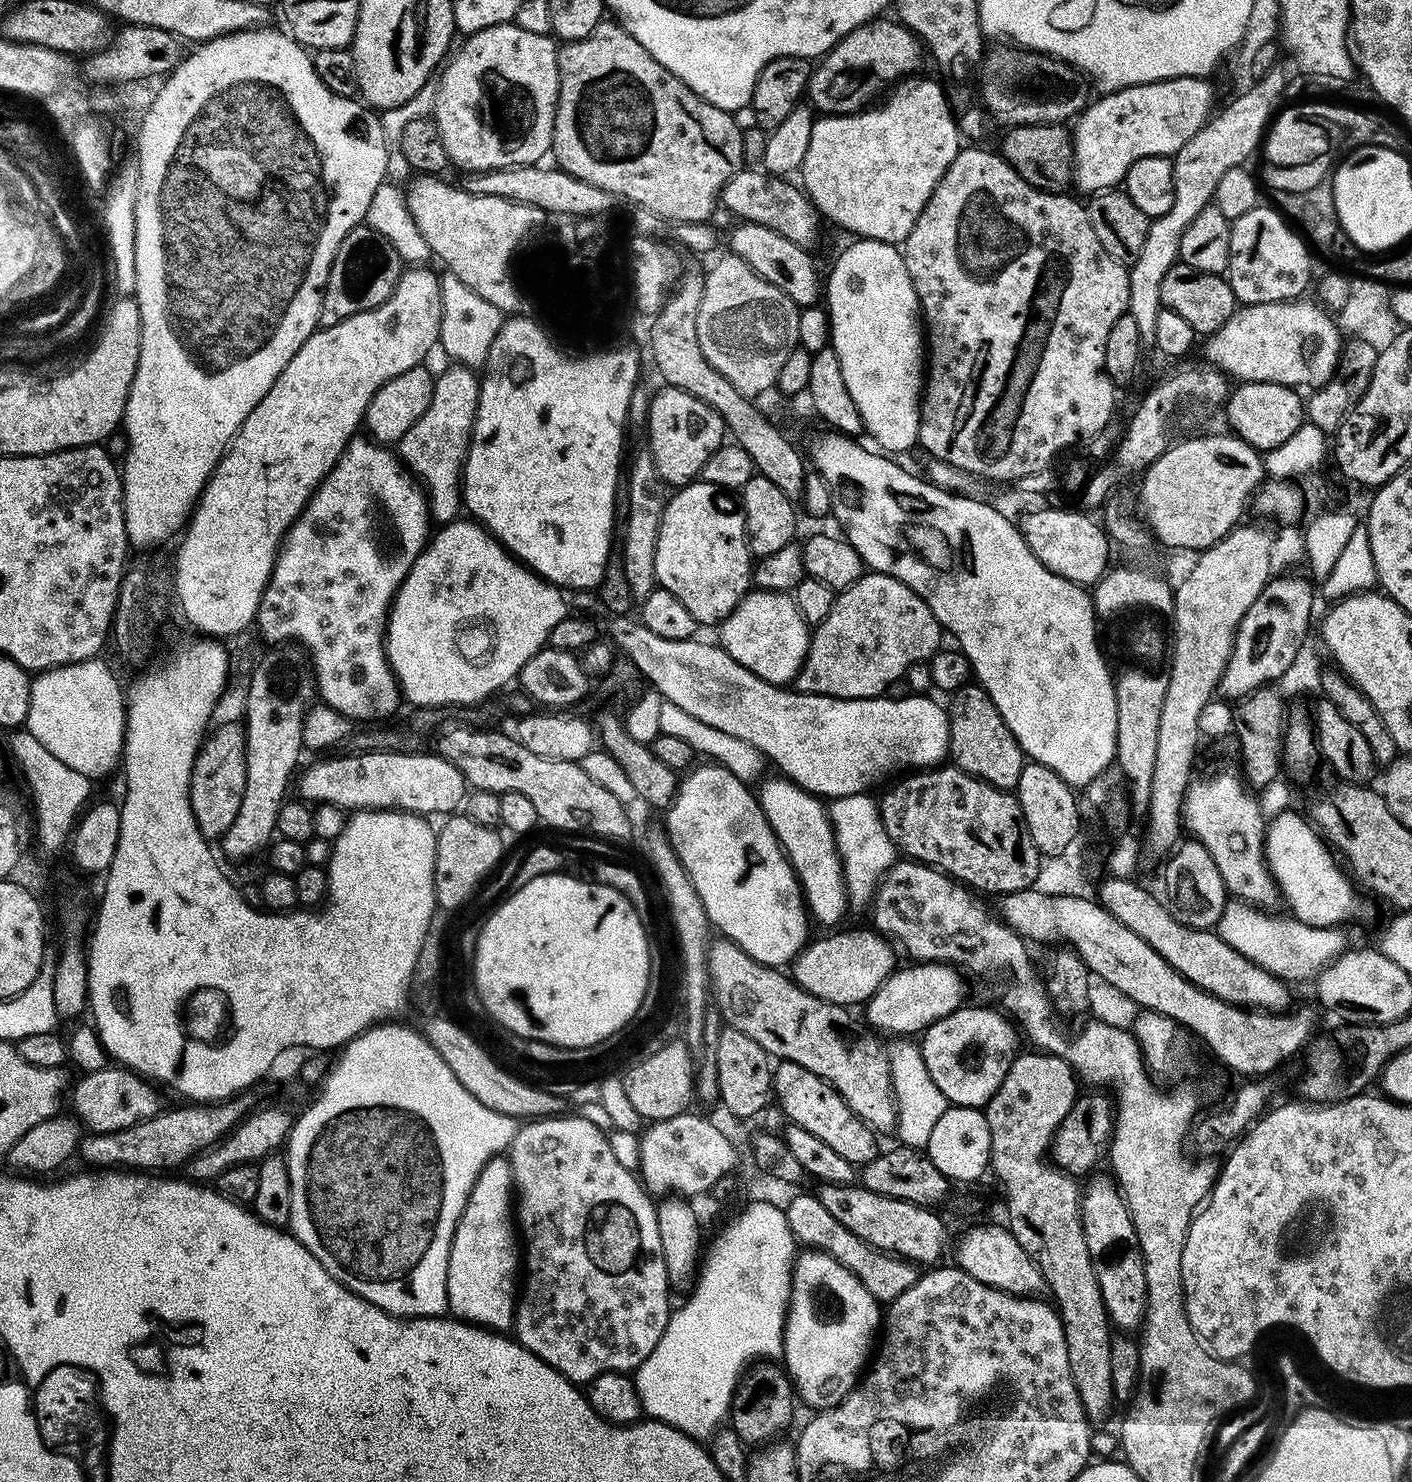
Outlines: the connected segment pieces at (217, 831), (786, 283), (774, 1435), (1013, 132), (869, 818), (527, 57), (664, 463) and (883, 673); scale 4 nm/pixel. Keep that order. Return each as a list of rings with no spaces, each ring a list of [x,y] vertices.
[[[236,723],[214,728],[201,744],[192,767],[192,777],[188,780],[188,798],[194,822],[204,839],[209,842],[219,841],[230,822],[234,822],[238,806],[242,806],[242,790],[246,786],[243,727]]]
[[[742,222],[738,226],[728,236],[727,251],[750,265],[760,277],[766,278],[772,285],[778,286],[784,294],[797,304],[797,307],[811,307],[817,301],[815,299],[818,296],[819,288],[821,291],[822,286],[821,283],[820,286],[818,284],[818,274],[814,262],[808,254],[809,251],[805,247],[788,240],[788,238],[784,238],[782,234],[762,225]]]
[[[765,1358],[740,1373],[732,1395],[730,1427],[746,1446],[764,1446],[784,1436],[783,1432],[792,1424],[796,1404],[798,1405],[798,1396],[794,1391],[791,1376],[779,1363]]]
[[[1017,124],[1009,127],[1000,140],[999,155],[1030,186],[1043,192],[1067,193],[1073,187],[1072,167],[1074,166],[1073,133],[1058,124]]]
[[[871,795],[838,797],[827,805],[828,818],[832,821],[832,833],[836,836],[836,849],[844,866],[844,889],[848,891],[849,909],[867,909],[871,905],[876,888],[898,859],[898,849],[892,843],[886,826],[882,826],[880,805]]]
[[[509,22],[471,33],[465,39],[468,41],[460,49],[455,49],[456,57],[454,52],[439,73],[434,123],[449,161],[464,168],[465,173],[493,172],[519,164],[536,164],[543,161],[540,159],[544,155],[549,155],[560,89],[556,65],[558,44],[551,35],[543,36],[518,25]]]
[[[661,387],[649,404],[646,439],[653,464],[663,483],[683,486],[697,479],[706,466],[706,458],[714,454],[726,440],[724,420],[706,402],[677,388]]]
[[[865,571],[852,585],[836,592],[836,601],[821,624],[810,636],[808,657],[794,681],[798,692],[836,696],[838,699],[866,699],[887,693],[896,679],[903,677],[912,664],[927,661],[941,647],[942,629],[938,618],[917,592],[898,578],[881,572]]]

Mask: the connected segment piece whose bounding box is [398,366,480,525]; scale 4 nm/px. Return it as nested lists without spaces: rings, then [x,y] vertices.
[[[451,367],[435,377],[436,385],[426,414],[422,414],[398,442],[398,455],[404,467],[415,474],[426,489],[431,515],[435,519],[437,516],[441,525],[457,519],[462,508],[462,469],[480,397],[477,373],[468,367]]]

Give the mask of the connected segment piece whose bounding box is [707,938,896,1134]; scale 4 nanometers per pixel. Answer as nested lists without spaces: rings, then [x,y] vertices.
[[[713,939],[708,945],[707,965],[709,993],[712,1002],[720,1010],[723,1025],[752,1038],[769,1057],[777,1061],[789,1060],[810,1070],[810,1074],[818,1074],[818,1078],[838,1090],[850,1111],[863,1124],[868,1125],[873,1133],[891,1133],[896,1126],[896,1100],[892,1096],[892,1079],[885,1045],[880,1045],[871,1036],[873,1033],[851,1016],[853,1013],[847,1007],[815,997],[800,988],[791,975],[783,976],[779,967],[750,958],[746,950],[742,950],[730,939],[719,939]]]

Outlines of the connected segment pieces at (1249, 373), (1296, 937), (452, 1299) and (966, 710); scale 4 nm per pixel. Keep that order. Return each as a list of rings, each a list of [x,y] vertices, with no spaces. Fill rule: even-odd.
[[[1300,303],[1237,307],[1234,315],[1205,339],[1205,361],[1236,382],[1270,382],[1297,390],[1303,389],[1303,384],[1312,390],[1322,387],[1340,367],[1342,332],[1323,307]]]
[[[1228,902],[1218,923],[1218,935],[1234,946],[1238,954],[1250,958],[1250,962],[1262,966],[1285,982],[1311,981],[1319,977],[1320,971],[1346,951],[1339,927],[1315,928],[1295,918],[1279,920],[1272,915],[1276,914],[1269,914],[1247,902]]]
[[[497,1154],[487,1160],[476,1175],[454,1230],[446,1274],[448,1312],[457,1320],[465,1320],[467,1324],[481,1328],[511,1329],[516,1314],[518,1269],[521,1264],[522,1252],[514,1227],[512,1173],[507,1159]]]
[[[965,686],[951,693],[950,700],[952,705],[948,704],[946,709],[951,763],[966,774],[985,780],[990,786],[1014,790],[1018,786],[1026,757],[987,692],[979,686]]]

